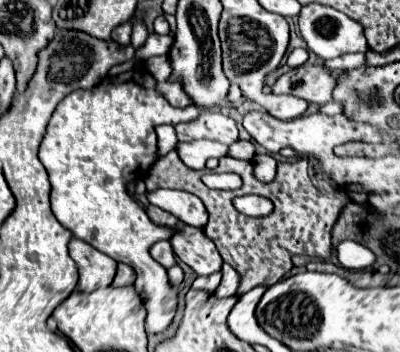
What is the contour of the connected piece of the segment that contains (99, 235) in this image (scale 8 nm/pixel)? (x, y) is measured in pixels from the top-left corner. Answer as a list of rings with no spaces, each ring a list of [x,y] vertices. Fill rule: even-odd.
[[[136,67],[119,76],[106,77],[91,90],[75,90],[67,94],[55,108],[47,124],[45,138],[39,148],[39,160],[47,168],[49,182],[51,182],[51,210],[55,218],[65,228],[69,228],[77,238],[85,240],[99,252],[111,256],[113,260],[125,262],[137,272],[135,290],[139,292],[147,308],[147,332],[149,334],[165,332],[177,312],[177,288],[171,286],[167,268],[157,264],[149,254],[149,248],[159,240],[169,240],[175,234],[175,228],[153,224],[147,212],[129,196],[125,184],[133,178],[145,178],[145,174],[157,160],[155,128],[159,124],[190,122],[197,116],[199,116],[197,106],[173,108],[165,98],[157,94],[155,78],[147,70]]]

